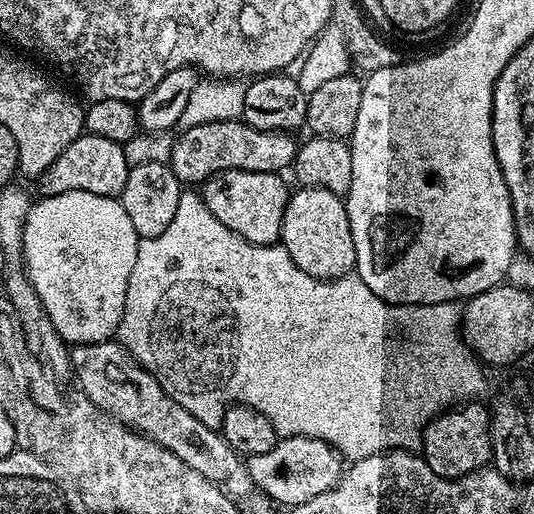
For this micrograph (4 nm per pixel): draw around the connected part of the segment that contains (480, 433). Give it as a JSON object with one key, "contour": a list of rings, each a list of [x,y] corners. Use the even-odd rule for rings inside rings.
{"contour":[[[462,403],[439,413],[422,433],[420,456],[441,477],[463,477],[491,464],[490,410],[485,404]]]}

